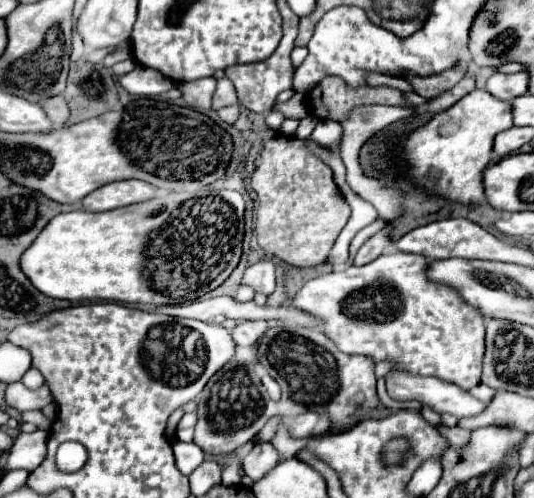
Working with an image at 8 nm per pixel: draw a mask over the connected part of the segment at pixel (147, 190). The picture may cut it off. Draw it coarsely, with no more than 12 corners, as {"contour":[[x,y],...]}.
{"contour":[[119,180],[93,190],[83,210],[105,212],[145,202],[155,188],[143,180]]}

